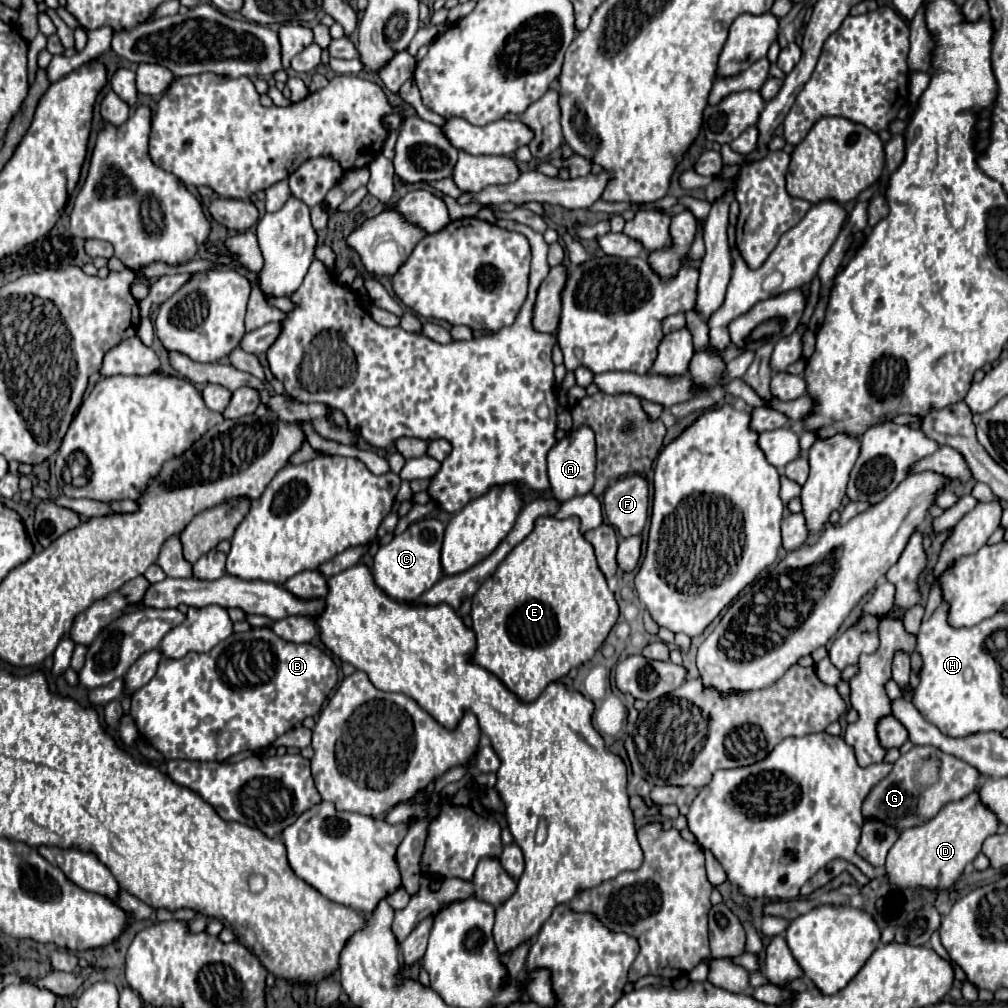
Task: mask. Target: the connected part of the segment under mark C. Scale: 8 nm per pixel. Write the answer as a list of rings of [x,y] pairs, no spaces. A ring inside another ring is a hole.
[[[422,518],[406,528],[400,536],[392,538],[386,546],[382,546],[374,556],[372,576],[374,584],[392,600],[398,602],[414,602],[430,590],[444,574],[440,564],[440,548],[442,548],[444,526],[434,518]]]

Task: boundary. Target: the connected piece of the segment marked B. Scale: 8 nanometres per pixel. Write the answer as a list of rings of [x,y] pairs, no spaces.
[[[250,628],[248,632],[242,632],[242,634],[230,634],[224,642],[220,642],[216,646],[216,656],[212,656],[210,652],[206,652],[206,654],[190,652],[190,654],[186,654],[180,660],[166,660],[166,658],[160,660],[154,678],[146,686],[142,686],[140,690],[136,690],[132,694],[130,716],[136,722],[140,736],[148,744],[152,744],[156,750],[160,750],[166,760],[182,758],[182,760],[218,760],[220,762],[220,760],[226,760],[226,758],[230,758],[234,754],[266,746],[266,744],[274,742],[278,736],[282,736],[284,732],[288,732],[290,728],[294,728],[294,724],[300,724],[306,716],[316,716],[320,712],[324,700],[328,698],[328,694],[336,686],[336,682],[338,682],[338,668],[336,668],[334,660],[326,652],[316,648],[314,644],[308,644],[308,642],[292,644],[292,642],[286,642],[280,636],[276,636],[270,628]]]

